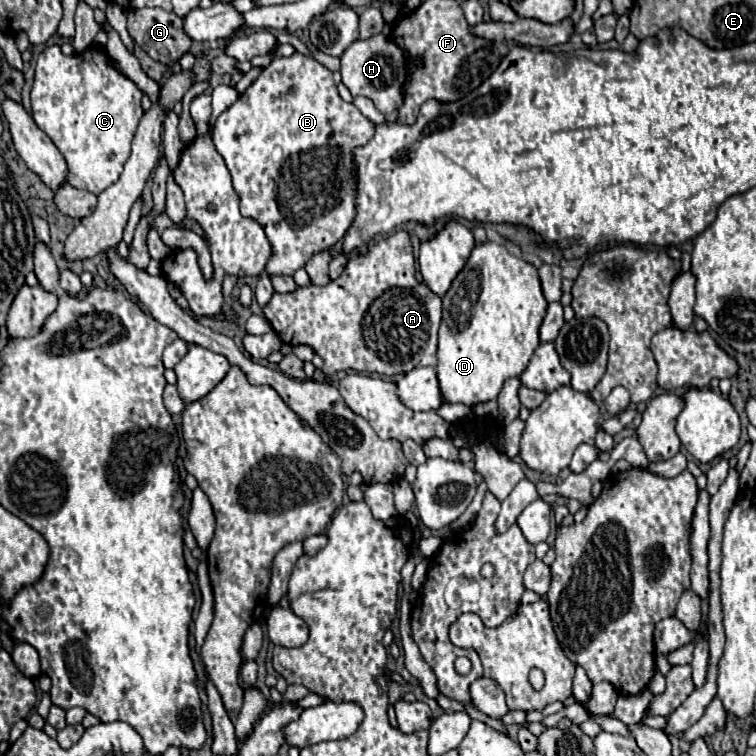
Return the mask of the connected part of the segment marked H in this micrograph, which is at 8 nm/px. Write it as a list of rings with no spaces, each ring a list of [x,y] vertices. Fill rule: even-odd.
[[[383,34],[371,36],[369,40],[357,40],[341,56],[341,76],[353,96],[371,98],[379,112],[393,116],[393,112],[401,108],[401,88],[405,86],[407,76],[405,52],[401,52],[401,48]]]

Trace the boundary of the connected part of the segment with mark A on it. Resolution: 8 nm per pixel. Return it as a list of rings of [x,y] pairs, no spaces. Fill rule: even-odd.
[[[395,232],[393,236],[373,244],[365,256],[349,256],[345,272],[323,288],[309,286],[299,288],[293,294],[273,294],[271,302],[263,308],[263,314],[283,342],[291,346],[305,344],[313,348],[313,352],[323,358],[321,370],[327,376],[333,376],[347,368],[357,372],[369,370],[385,376],[397,376],[407,374],[419,366],[437,364],[437,328],[441,322],[441,298],[437,298],[423,282],[417,282],[411,240],[405,232]]]

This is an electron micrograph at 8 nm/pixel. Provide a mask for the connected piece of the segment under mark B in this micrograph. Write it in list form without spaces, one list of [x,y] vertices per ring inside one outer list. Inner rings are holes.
[[[293,52],[291,56],[275,58],[267,68],[261,70],[259,78],[237,98],[237,102],[233,106],[229,106],[225,112],[221,112],[221,116],[215,120],[215,124],[213,124],[213,144],[215,144],[217,152],[223,156],[225,164],[227,164],[231,176],[233,176],[233,188],[241,196],[241,214],[249,216],[249,218],[255,218],[265,228],[265,234],[267,234],[267,238],[273,246],[273,256],[271,256],[271,260],[267,262],[267,268],[265,268],[269,276],[293,276],[295,270],[305,268],[305,264],[311,260],[313,254],[331,248],[335,242],[339,242],[345,236],[347,228],[351,226],[351,222],[355,218],[355,194],[357,194],[355,192],[355,164],[353,164],[351,150],[355,146],[367,144],[371,140],[373,132],[375,132],[373,124],[353,104],[341,100],[341,96],[337,92],[337,86],[333,82],[333,72],[327,70],[325,66],[321,66],[315,58],[309,58],[301,52]]]

